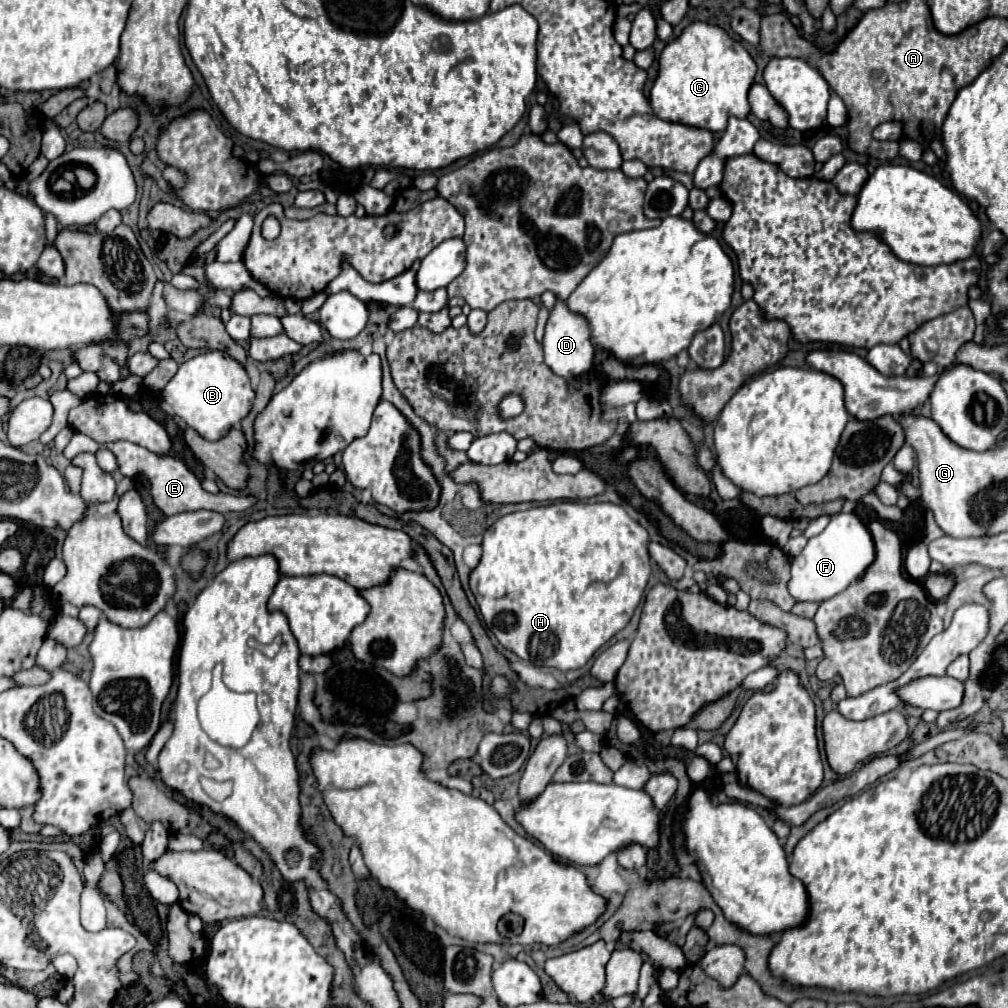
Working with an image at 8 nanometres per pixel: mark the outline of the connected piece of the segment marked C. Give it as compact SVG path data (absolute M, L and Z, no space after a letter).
M695 22L677 40L669 42L659 56L659 74L649 96L653 114L665 122L705 128L713 134L723 132L729 116L749 116L747 92L753 84L755 70L757 66L749 52L737 40L729 38L725 30Z

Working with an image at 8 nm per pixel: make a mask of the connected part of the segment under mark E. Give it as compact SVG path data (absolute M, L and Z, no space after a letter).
M73 434L71 442L67 444L67 448L63 450L63 454L71 460L75 454L79 452L97 452L97 450L103 450L103 448L109 448L115 458L117 458L117 464L119 464L119 472L127 478L133 478L133 476L145 476L151 484L151 496L153 496L153 502L155 506L167 514L167 516L173 516L173 514L181 514L181 512L197 512L197 510L211 510L211 512L219 512L219 514L225 514L225 512L243 512L247 510L249 506L255 504L253 498L243 498L243 496L231 496L231 494L209 494L201 488L199 480L195 478L195 474L175 456L161 456L161 454L155 454L151 450L145 450L143 446L137 446L133 442L127 442L127 440L117 440L117 442L93 442L89 436L85 434Z

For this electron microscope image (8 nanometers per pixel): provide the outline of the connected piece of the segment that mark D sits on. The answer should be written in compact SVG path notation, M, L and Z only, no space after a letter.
M565 300L555 302L555 306L549 312L549 320L545 326L545 336L543 336L543 354L545 354L545 364L561 378L573 378L583 372L591 370L593 364L593 344L591 344L591 328L585 316L573 312L567 308Z

